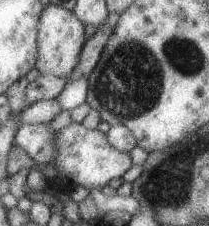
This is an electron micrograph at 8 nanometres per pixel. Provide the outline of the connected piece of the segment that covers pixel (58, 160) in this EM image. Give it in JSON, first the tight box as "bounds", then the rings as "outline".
{"bounds":[49,122,132,192],"outline":[[[77,122],[54,133],[54,149],[56,149],[56,157],[51,164],[56,169],[56,177],[49,183],[55,191],[68,190],[70,192],[78,185],[82,185],[90,191],[94,187],[106,185],[110,179],[122,177],[132,165],[128,152],[114,149],[108,143],[106,134],[96,129],[86,129],[81,123]]]}

